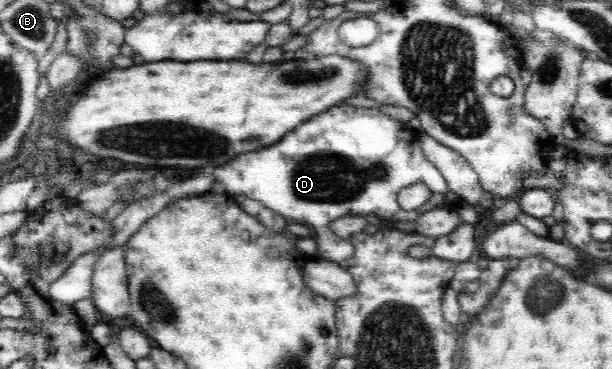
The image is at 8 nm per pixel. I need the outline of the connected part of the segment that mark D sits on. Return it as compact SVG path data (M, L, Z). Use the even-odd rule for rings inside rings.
M346 104L334 106L323 113L317 114L317 116L309 118L307 121L303 121L297 128L283 136L281 141L267 146L266 149L241 153L234 160L219 165L212 174L200 174L179 183L169 184L164 193L157 191L150 197L141 197L139 200L127 205L112 221L112 238L110 241L107 241L103 247L93 250L91 254L79 256L65 270L65 274L51 284L51 299L72 306L79 300L92 299L92 266L99 253L117 245L126 245L127 237L131 237L136 230L139 230L140 226L143 226L144 222L147 222L148 218L155 216L169 201L175 200L177 197L199 196L207 193L211 190L215 180L225 184L224 192L231 197L243 195L245 198L260 202L269 210L273 210L286 218L288 222L302 225L311 224L318 234L316 240L317 251L314 259L336 263L351 258L354 250L349 240L337 238L329 232L327 223L331 222L331 220L347 215L364 216L371 212L377 214L382 220L391 218L393 222L397 222L397 220L416 220L419 215L428 210L445 206L445 196L449 194L450 190L442 174L423 157L420 146L420 133L403 126L404 123L401 121L395 121L391 117L381 114L379 109L371 110L371 108L377 108L377 106L372 104L365 104L363 107ZM417 183L423 183L429 189L429 198L413 210L401 208L397 200L399 192L403 188L409 188L409 186Z

